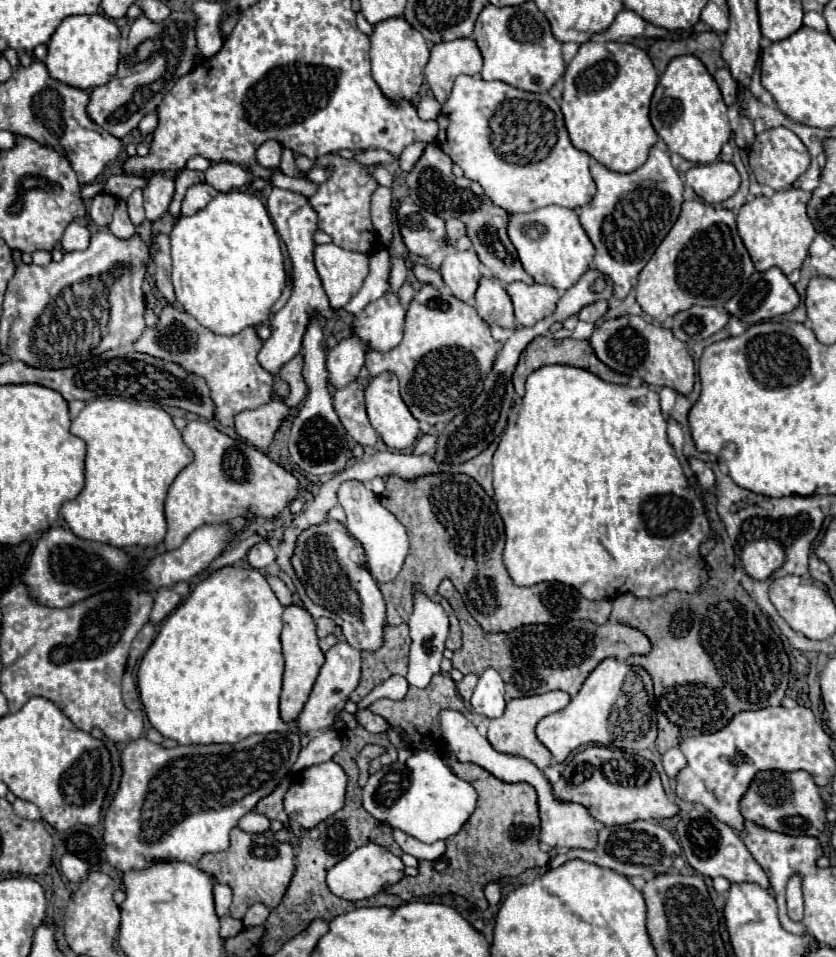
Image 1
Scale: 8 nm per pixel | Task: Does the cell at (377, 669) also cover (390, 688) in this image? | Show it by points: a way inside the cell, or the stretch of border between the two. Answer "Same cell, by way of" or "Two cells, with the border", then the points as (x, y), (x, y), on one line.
Two cells, with the border (358, 703), (362, 700), (362, 697), (367, 696), (369, 692), (372, 692), (390, 677), (394, 675), (405, 677)

